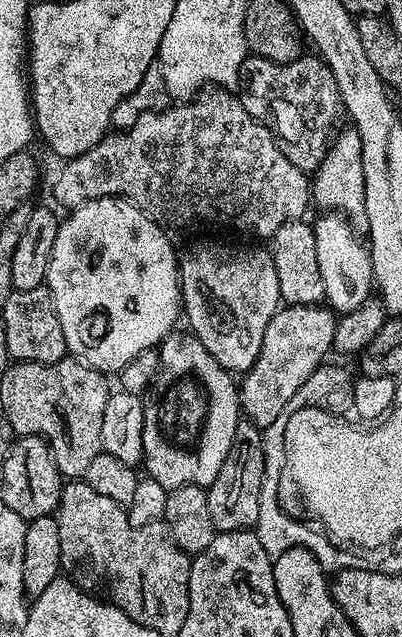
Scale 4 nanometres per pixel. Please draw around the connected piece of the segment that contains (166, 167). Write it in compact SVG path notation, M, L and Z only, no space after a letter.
M217 86L207 87L199 92L193 100L174 102L163 108L161 112L144 114L138 119L136 126L111 131L103 136L100 142L96 142L96 146L92 146L92 150L67 159L63 164L66 165L59 170L58 177L54 180L55 202L53 201L53 203L59 209L73 210L90 200L99 200L105 196L117 196L127 200L130 204L135 204L148 218L152 218L166 230L171 230L170 228L190 228L193 224L215 224L218 228L235 228L236 231L247 232L250 236L272 238L276 234L276 230L280 230L280 226L284 226L284 222L303 219L307 215L305 213L306 207L311 207L312 204L312 184L307 173L300 171L296 166L292 166L292 162L288 162L288 158L284 158L284 154L274 138L274 133L265 124L260 123L256 118L252 118L252 114L248 114L248 110L244 110L241 99L233 91Z

